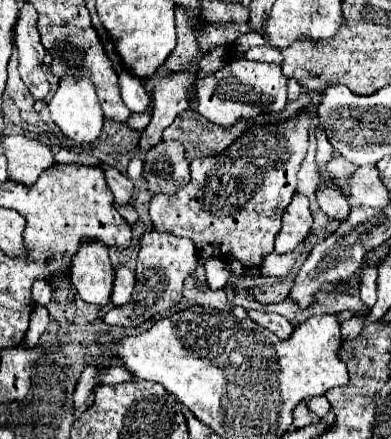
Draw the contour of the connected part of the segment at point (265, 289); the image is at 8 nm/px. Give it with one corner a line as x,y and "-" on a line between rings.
285,280
279,284
271,284
271,286
261,286
251,290
251,298
261,302
261,304
273,304
273,302
283,302
289,292
293,288
293,280

